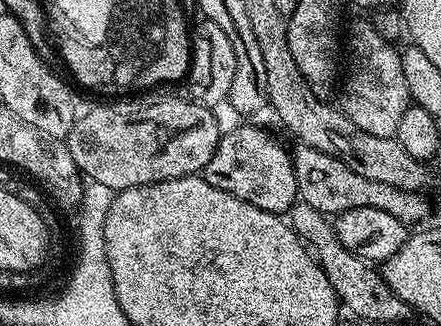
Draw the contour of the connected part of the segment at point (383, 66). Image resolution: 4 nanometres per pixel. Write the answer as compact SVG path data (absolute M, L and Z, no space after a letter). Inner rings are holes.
M371 22L356 23L352 32L346 35L346 51L352 54L348 63L348 76L343 76L344 104L342 110L358 129L370 133L374 137L395 136L398 124L402 122L402 113L410 106L406 76L402 73L400 51L391 43L387 43L375 32Z

